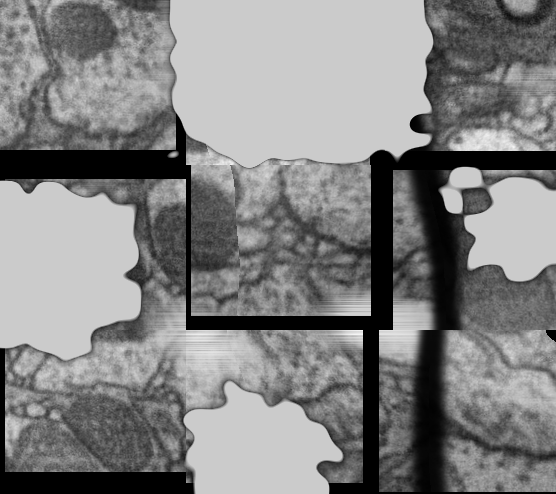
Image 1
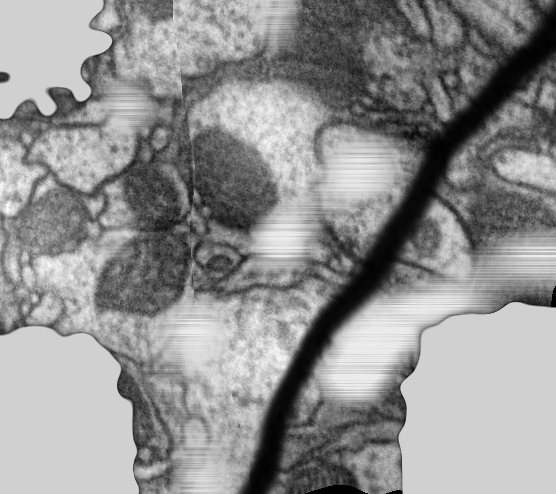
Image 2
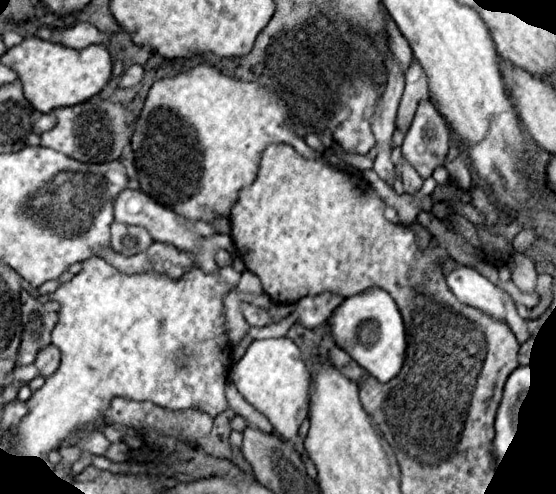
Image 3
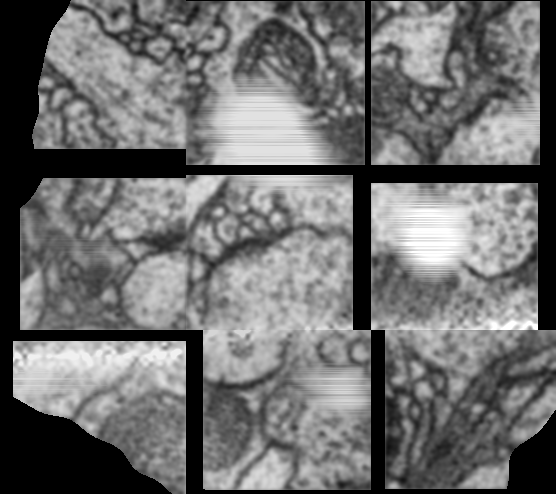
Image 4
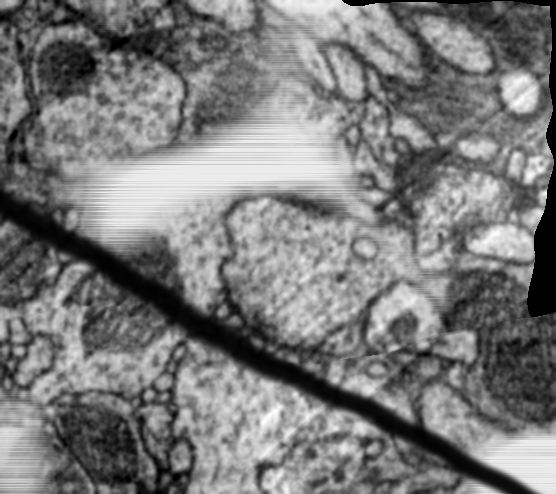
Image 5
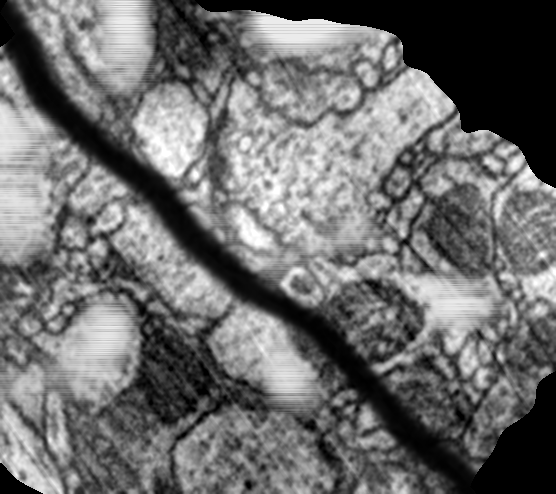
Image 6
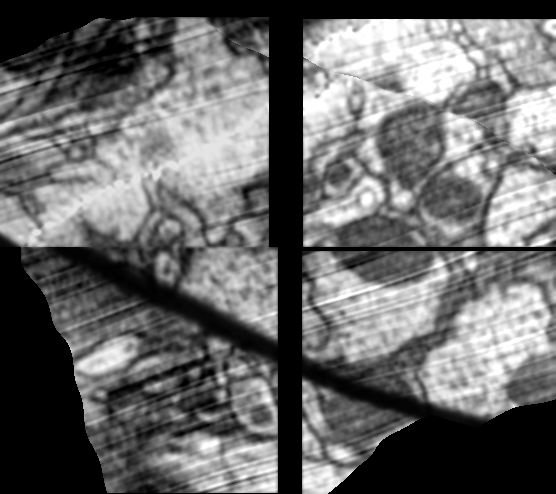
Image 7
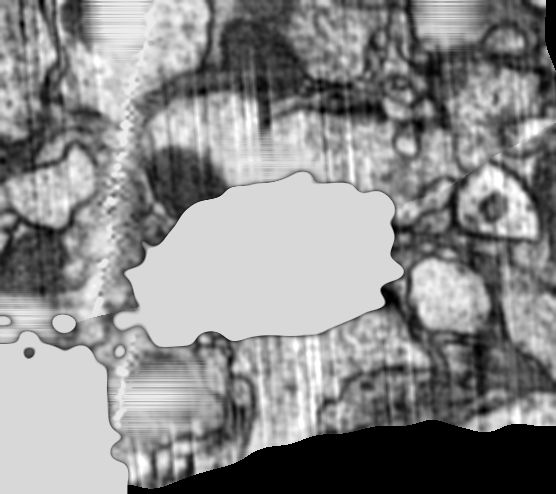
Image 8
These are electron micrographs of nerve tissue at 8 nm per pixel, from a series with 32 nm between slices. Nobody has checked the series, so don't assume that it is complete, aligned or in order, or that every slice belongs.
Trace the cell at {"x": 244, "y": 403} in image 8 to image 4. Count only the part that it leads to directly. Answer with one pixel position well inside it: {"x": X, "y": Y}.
{"x": 158, "y": 48}

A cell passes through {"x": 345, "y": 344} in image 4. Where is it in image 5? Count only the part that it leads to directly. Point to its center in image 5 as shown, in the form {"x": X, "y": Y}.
{"x": 365, "y": 248}

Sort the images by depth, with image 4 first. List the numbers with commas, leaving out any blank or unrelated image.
4, 6, 8, 5, 2, 1, 3, 7

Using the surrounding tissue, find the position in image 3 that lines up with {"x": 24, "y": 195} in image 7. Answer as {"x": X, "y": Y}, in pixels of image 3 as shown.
{"x": 301, "y": 439}

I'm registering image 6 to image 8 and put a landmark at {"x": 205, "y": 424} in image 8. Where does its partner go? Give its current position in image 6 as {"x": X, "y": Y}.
{"x": 453, "y": 169}

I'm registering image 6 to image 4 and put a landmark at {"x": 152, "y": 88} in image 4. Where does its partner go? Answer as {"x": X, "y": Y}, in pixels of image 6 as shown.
{"x": 352, "y": 178}

